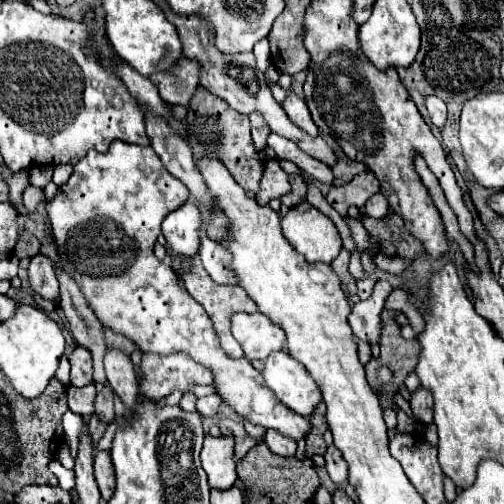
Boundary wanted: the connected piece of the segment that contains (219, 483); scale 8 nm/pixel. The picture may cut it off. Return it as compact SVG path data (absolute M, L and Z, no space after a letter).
M204 437L202 467L208 475L210 487L228 489L236 483L236 461L234 461L234 437Z

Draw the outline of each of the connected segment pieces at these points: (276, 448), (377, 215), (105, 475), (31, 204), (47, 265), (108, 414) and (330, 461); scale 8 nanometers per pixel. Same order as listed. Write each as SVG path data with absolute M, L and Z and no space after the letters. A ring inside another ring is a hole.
M272 429L266 433L266 445L270 447L272 453L276 453L280 457L294 457L294 453L296 453L296 441L292 441Z
M382 191L374 193L370 199L368 199L368 205L364 205L364 211L368 217L372 219L382 219L386 213L388 213L388 199Z
M98 451L94 457L94 473L96 473L96 481L102 493L102 501L106 503L112 493L114 493L114 485L116 485L116 477L114 477L114 469L112 469L112 459L108 451Z
M30 185L30 187L26 189L26 209L28 209L28 211L36 211L36 205L40 203L40 199L42 199L42 189Z
M36 255L30 261L28 267L28 281L32 285L32 289L42 295L48 301L54 301L58 297L58 279L54 273L54 263L52 259L44 257L44 255Z
M106 385L96 395L96 413L100 413L102 421L106 421L106 423L114 421L114 391L110 389L110 385Z
M330 445L324 459L326 459L326 469L328 469L330 479L336 485L342 485L348 479L348 467L346 467L346 461L344 461L342 453L334 445Z

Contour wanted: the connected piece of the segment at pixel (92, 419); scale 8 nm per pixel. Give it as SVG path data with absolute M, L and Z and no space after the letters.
M92 413L92 415L88 417L88 425L90 425L90 433L92 433L92 439L94 439L94 445L96 445L96 441L102 437L102 433L104 433L104 429L106 429L108 425L104 425L104 423L100 421L100 417L96 417L96 413Z

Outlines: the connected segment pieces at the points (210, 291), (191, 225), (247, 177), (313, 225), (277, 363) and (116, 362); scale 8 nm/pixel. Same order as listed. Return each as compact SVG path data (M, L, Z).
M196 261L194 263L194 269L190 273L184 273L182 275L182 283L186 287L186 291L192 295L194 301L198 303L204 303L204 309L206 313L210 315L212 323L214 323L214 329L218 333L218 339L220 339L220 345L222 349L232 357L232 359L238 359L242 357L242 347L236 343L236 339L232 337L230 333L230 315L236 313L236 311L256 311L256 303L248 297L248 293L244 293L242 287L224 287L224 285L218 285L210 279L210 275L202 269L202 265Z
M190 199L186 201L186 205L180 205L180 209L176 209L174 213L168 213L162 223L162 235L168 241L168 253L194 257L200 247L200 227L200 209Z
M200 87L188 105L184 127L186 127L186 139L194 151L194 159L216 157L220 163L224 163L224 167L230 171L236 183L240 183L246 191L258 193L260 177L264 173L264 161L262 153L256 151L252 143L248 115L236 113L226 105L226 101L220 101L214 93L202 91Z
M308 201L288 209L282 217L282 231L290 245L302 253L308 263L332 263L342 249L342 239L332 219Z
M286 351L272 353L264 367L266 385L276 393L276 397L300 415L312 415L322 401L320 385L312 381L312 375L304 365L292 359Z
M108 349L104 357L104 367L106 367L106 377L112 389L116 391L116 395L122 399L126 407L132 409L132 405L136 405L136 397L140 395L140 389L130 357L118 349Z

